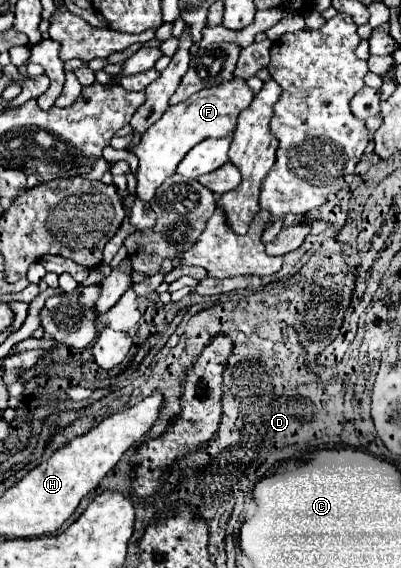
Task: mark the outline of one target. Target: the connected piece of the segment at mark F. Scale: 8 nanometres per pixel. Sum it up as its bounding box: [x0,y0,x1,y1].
[133,77,253,207]

